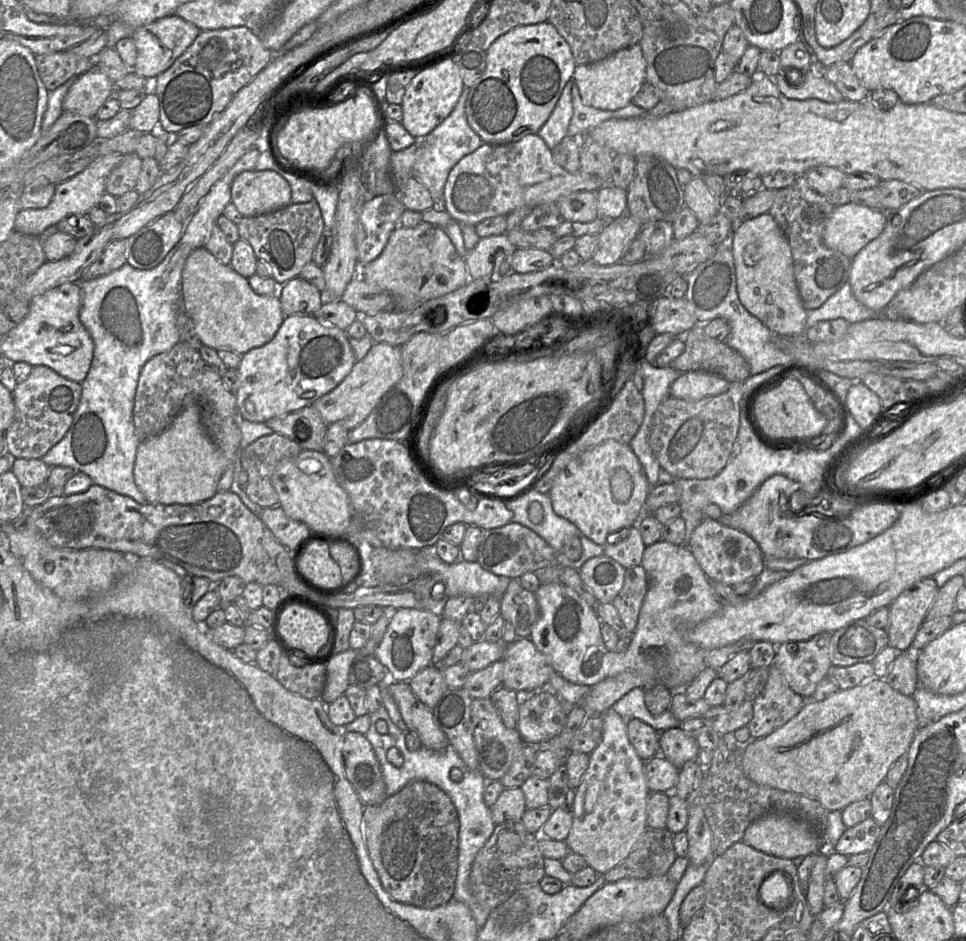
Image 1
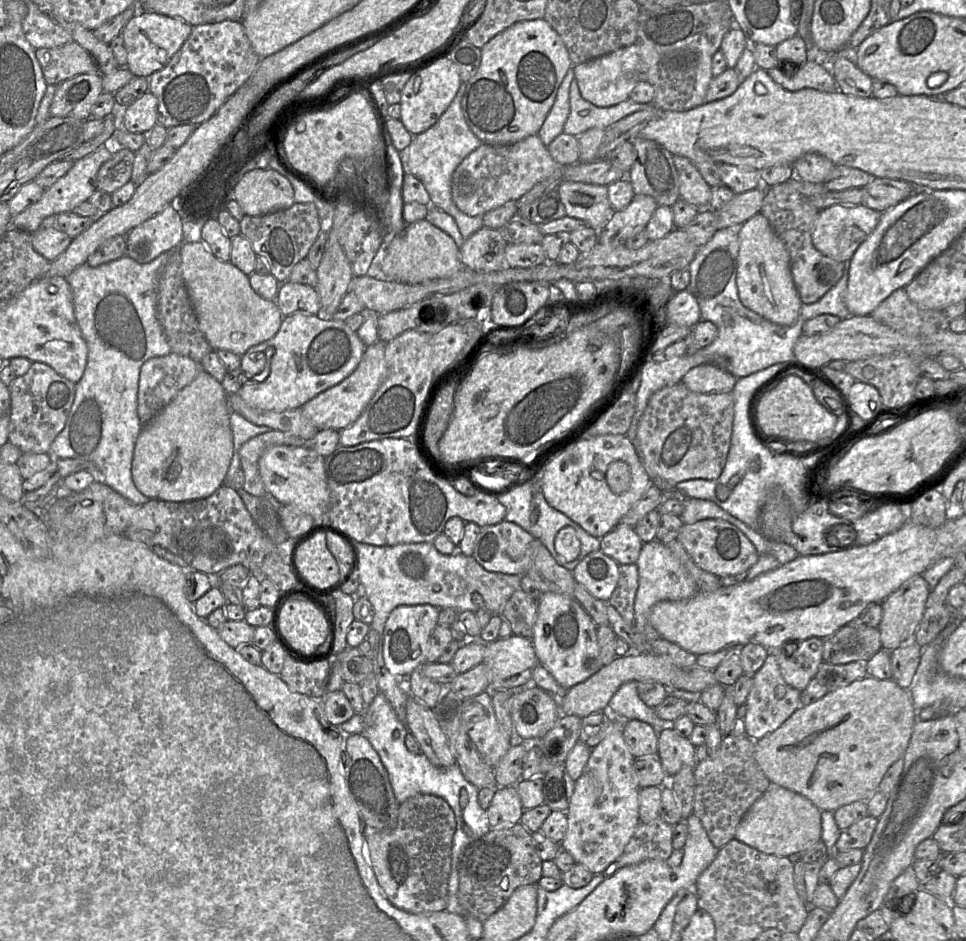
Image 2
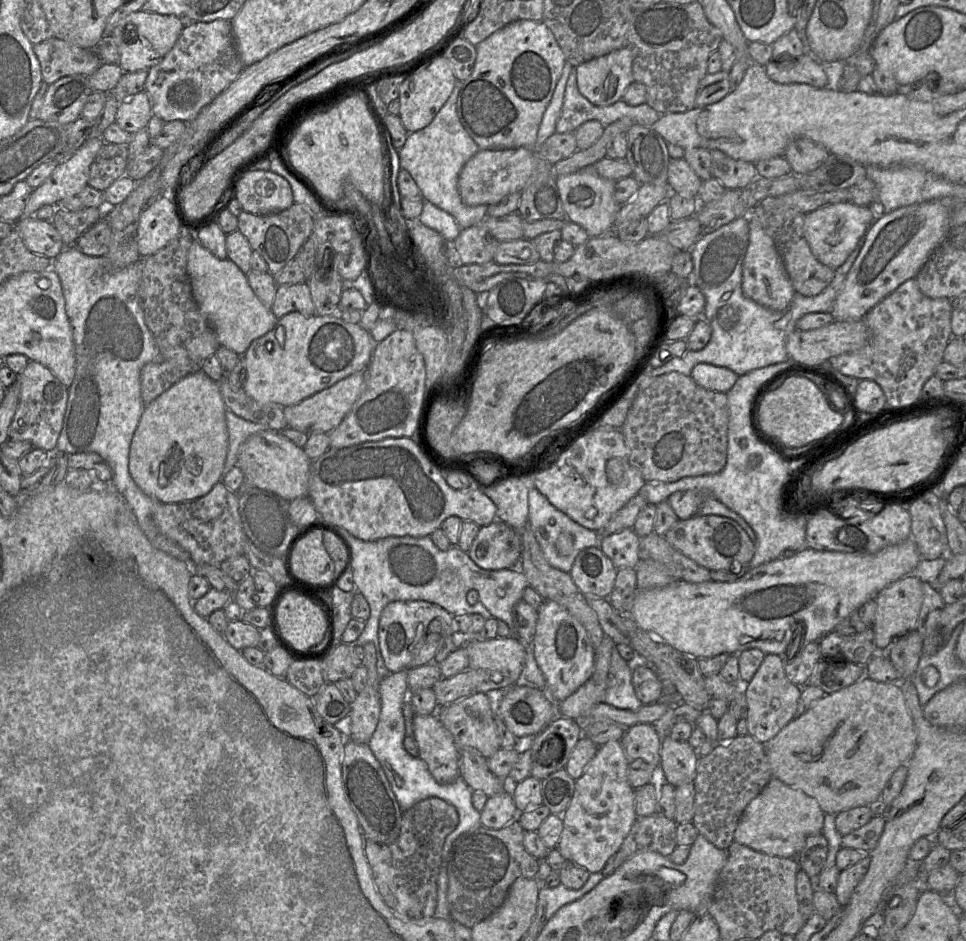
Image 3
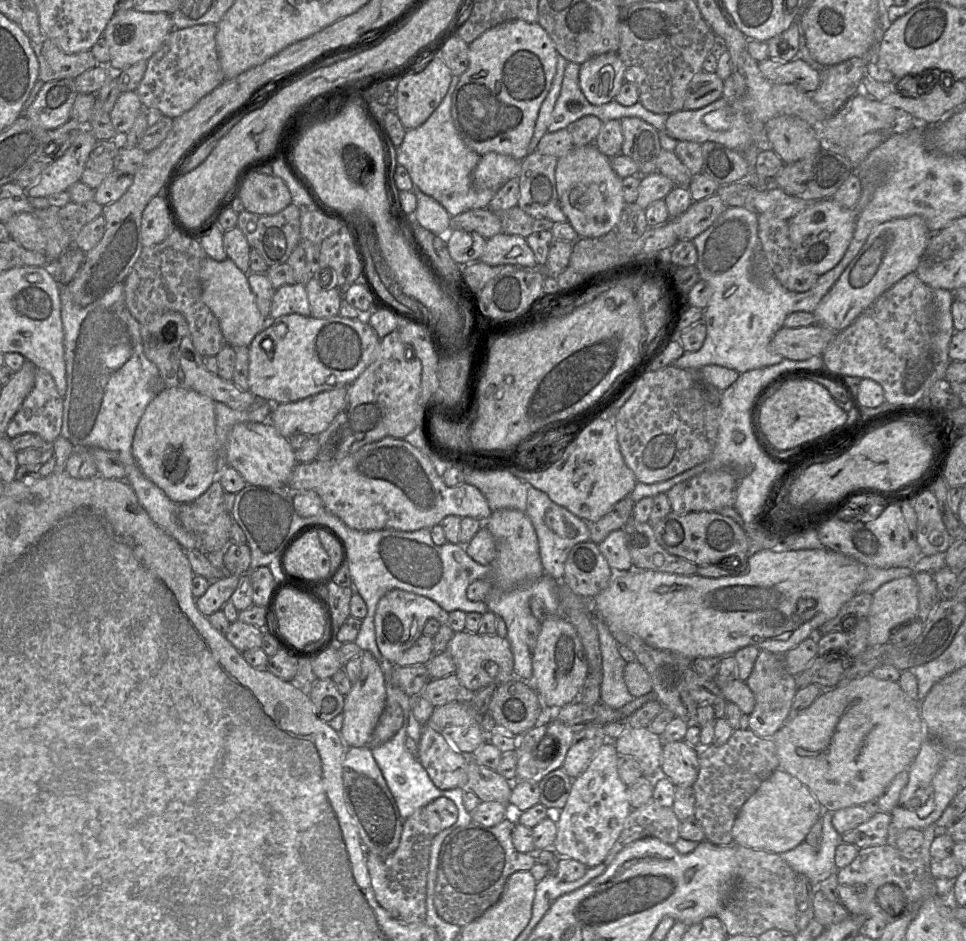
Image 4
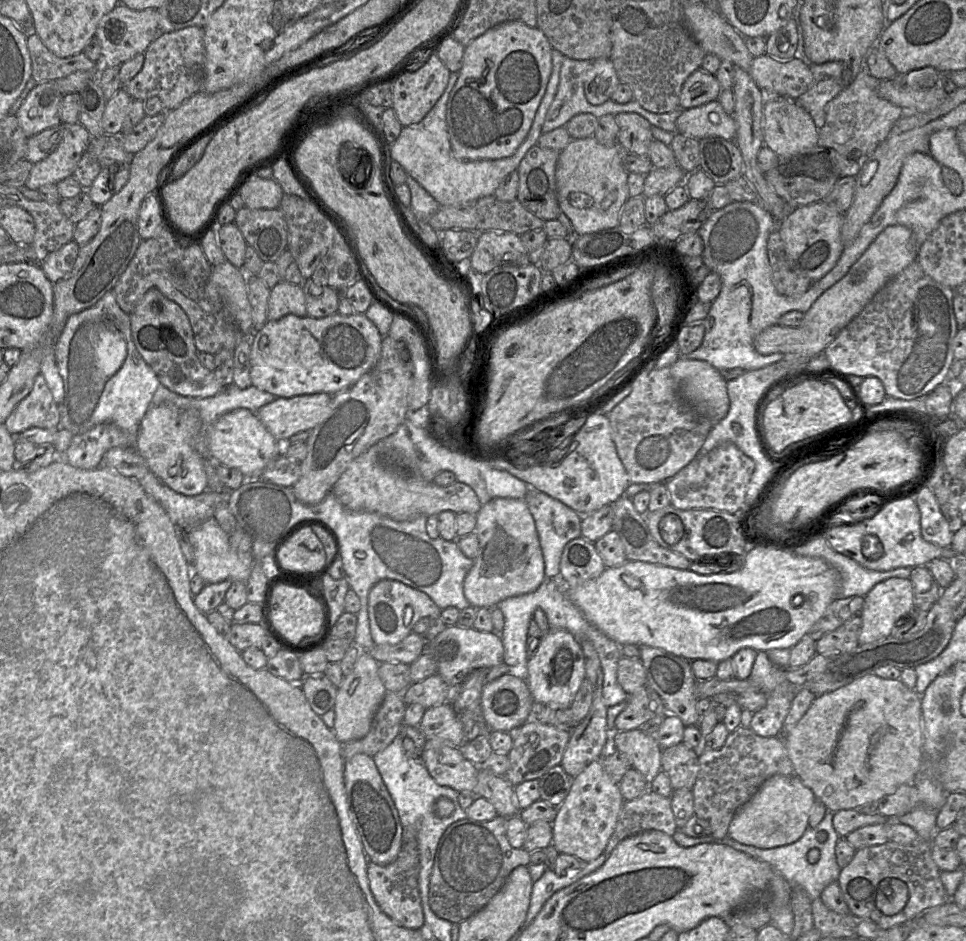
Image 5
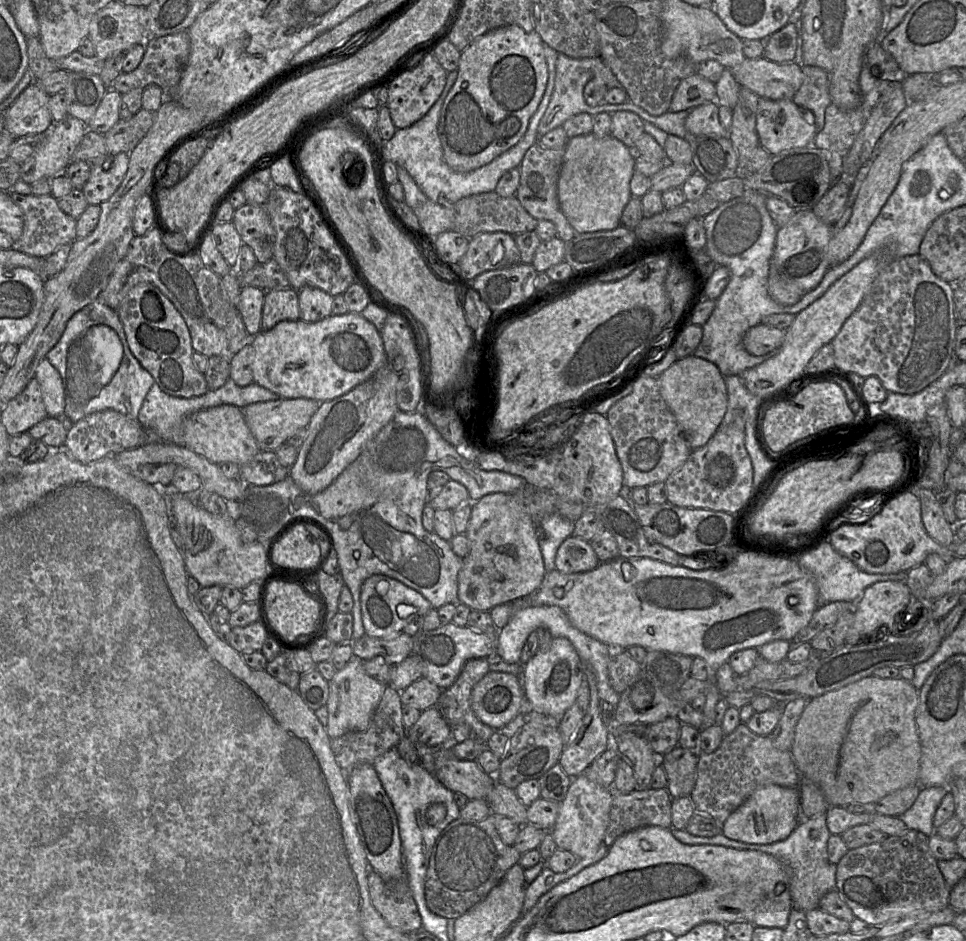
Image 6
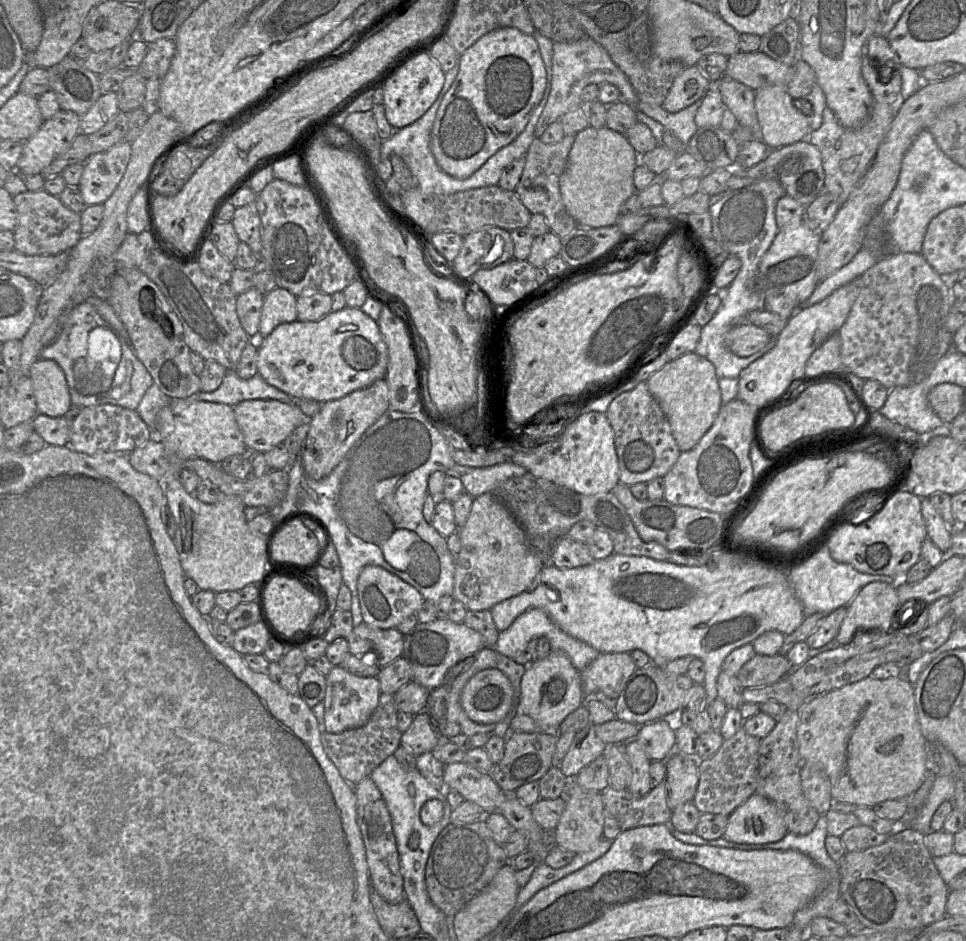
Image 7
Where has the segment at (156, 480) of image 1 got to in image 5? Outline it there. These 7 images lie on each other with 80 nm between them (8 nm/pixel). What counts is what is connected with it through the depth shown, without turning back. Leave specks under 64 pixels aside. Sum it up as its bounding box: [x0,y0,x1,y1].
[136,403,207,496]

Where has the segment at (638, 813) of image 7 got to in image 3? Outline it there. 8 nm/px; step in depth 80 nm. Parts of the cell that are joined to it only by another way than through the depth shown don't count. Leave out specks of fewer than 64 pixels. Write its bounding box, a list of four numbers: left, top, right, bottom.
[601,813,677,876]

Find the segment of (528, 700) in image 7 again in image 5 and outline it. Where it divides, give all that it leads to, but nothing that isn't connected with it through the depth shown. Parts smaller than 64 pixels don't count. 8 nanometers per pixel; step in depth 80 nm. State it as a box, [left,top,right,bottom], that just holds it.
[526,629,585,708]

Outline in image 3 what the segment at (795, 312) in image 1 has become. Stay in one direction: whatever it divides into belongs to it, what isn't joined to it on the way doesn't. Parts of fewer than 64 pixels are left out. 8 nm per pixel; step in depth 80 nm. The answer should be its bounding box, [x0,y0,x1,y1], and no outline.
[742,218,796,311]

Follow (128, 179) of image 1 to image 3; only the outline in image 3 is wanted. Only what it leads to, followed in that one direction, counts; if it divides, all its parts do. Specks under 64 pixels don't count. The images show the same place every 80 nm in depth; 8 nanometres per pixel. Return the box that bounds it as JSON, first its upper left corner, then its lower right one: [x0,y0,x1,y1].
[88,142,128,192]

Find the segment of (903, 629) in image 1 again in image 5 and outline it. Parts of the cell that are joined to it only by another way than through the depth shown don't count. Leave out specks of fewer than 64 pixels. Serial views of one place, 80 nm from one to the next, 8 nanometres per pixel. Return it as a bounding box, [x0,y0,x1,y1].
[859,578,914,645]

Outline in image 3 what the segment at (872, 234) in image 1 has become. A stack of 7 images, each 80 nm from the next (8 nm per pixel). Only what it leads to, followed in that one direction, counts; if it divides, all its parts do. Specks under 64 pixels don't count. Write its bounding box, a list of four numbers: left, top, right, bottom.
[803,201,876,269]

